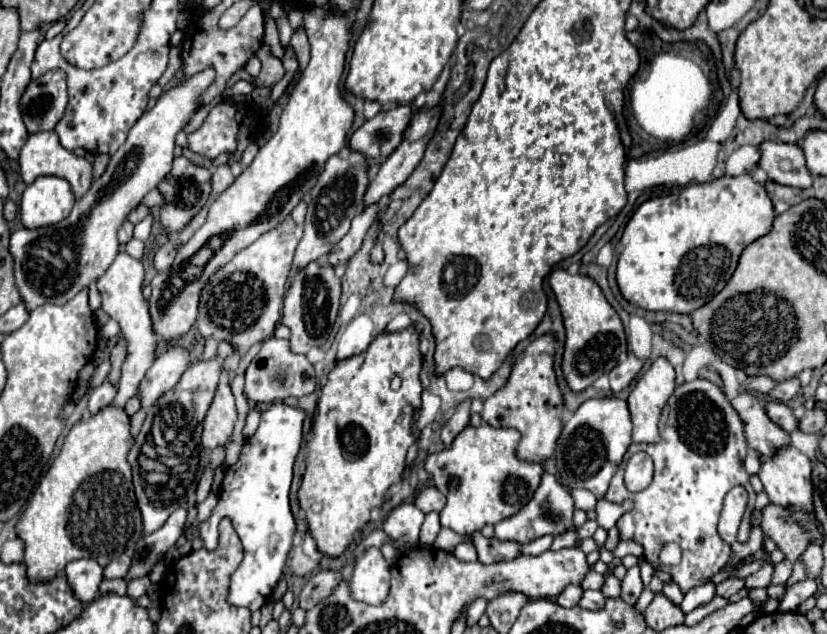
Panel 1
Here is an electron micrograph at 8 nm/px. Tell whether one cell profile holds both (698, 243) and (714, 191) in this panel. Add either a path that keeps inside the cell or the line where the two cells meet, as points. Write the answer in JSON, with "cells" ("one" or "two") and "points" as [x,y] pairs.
{"cells":"one","points":[[700,217]]}

